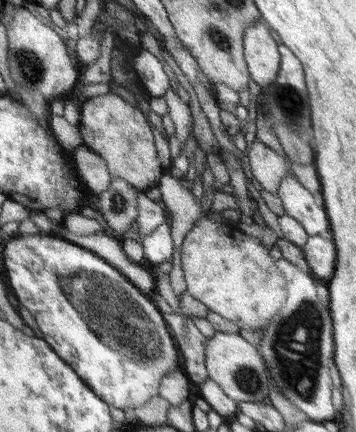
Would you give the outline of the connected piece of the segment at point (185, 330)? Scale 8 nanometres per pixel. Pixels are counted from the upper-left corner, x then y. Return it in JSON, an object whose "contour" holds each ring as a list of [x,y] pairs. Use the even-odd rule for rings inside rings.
{"contour":[[[169,313],[164,314],[164,318],[184,359],[183,372],[189,382],[197,385],[208,377],[205,367],[205,348],[208,339],[195,327],[188,316]]]}

